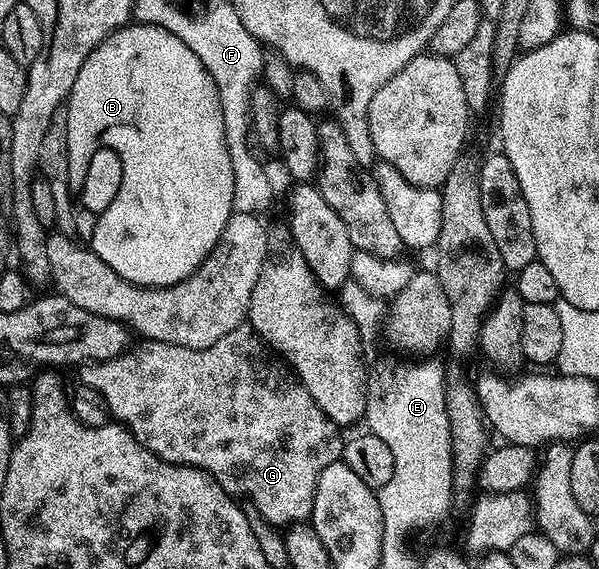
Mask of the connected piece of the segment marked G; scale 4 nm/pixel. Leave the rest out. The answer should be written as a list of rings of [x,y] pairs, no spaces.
[[[243,324],[239,328],[227,332],[227,336],[223,336],[223,340],[211,344],[211,348],[203,348],[202,350],[183,348],[166,342],[146,341],[141,345],[145,346],[130,345],[125,353],[109,358],[105,362],[86,361],[80,367],[80,370],[82,369],[81,378],[79,378],[80,385],[95,388],[95,392],[102,394],[110,415],[120,425],[132,430],[133,435],[139,440],[139,444],[143,444],[155,456],[159,456],[164,462],[173,462],[177,466],[194,466],[207,471],[231,495],[242,496],[241,494],[246,494],[244,497],[253,502],[255,508],[259,508],[259,512],[263,512],[263,516],[271,525],[285,528],[292,523],[312,519],[315,492],[323,468],[342,461],[342,431],[324,414],[323,409],[319,408],[319,404],[312,399],[311,394],[293,370],[262,341],[260,335],[249,325]]]

